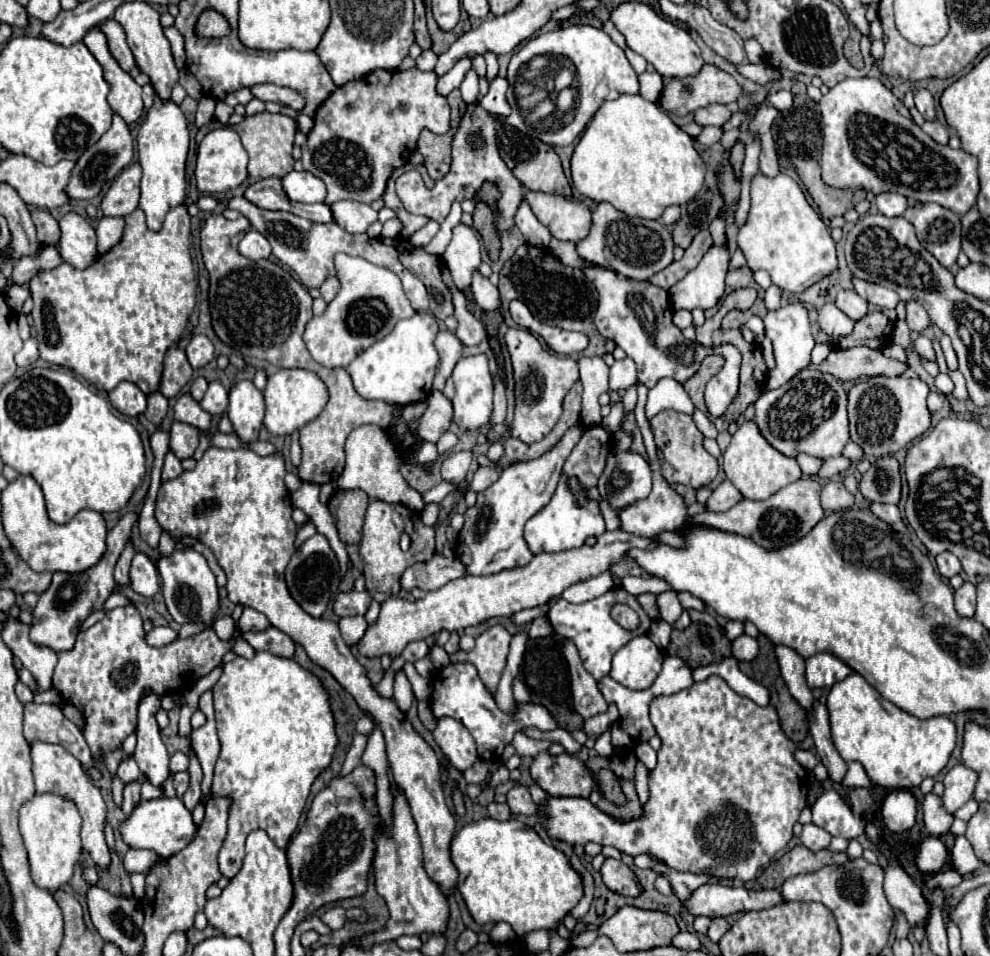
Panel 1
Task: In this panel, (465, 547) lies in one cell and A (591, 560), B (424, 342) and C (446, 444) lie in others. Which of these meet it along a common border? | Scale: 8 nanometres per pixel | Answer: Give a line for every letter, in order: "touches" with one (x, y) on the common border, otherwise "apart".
A: touches (501, 570)
B: apart
C: apart

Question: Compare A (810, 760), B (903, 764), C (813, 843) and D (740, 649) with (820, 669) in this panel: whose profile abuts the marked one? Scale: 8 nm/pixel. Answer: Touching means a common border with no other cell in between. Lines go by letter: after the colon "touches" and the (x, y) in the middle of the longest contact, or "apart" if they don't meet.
A: apart
B: touches (838, 681)
C: apart
D: apart

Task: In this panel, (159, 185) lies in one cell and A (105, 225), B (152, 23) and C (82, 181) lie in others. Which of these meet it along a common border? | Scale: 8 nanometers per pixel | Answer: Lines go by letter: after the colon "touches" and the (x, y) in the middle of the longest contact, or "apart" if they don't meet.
A: apart
B: touches (162, 100)
C: touches (134, 146)

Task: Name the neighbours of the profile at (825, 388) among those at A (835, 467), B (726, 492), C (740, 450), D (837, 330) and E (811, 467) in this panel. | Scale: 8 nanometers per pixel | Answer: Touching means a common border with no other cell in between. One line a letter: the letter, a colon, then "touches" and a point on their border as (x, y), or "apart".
A: touches (832, 457)
B: apart
C: touches (769, 442)
D: apart
E: touches (810, 455)

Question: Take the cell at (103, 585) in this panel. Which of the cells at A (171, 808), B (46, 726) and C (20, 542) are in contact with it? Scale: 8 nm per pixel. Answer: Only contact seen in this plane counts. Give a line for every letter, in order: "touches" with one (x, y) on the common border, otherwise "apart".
A: apart
B: apart
C: touches (89, 566)

